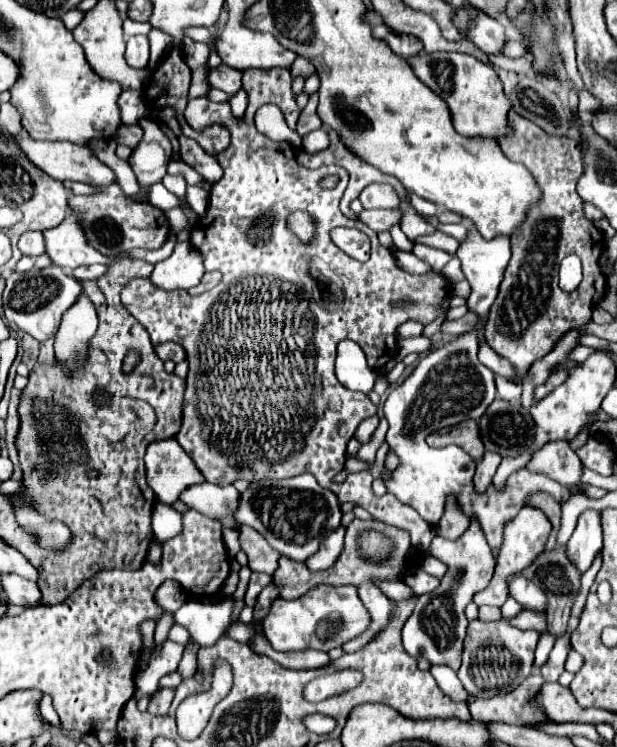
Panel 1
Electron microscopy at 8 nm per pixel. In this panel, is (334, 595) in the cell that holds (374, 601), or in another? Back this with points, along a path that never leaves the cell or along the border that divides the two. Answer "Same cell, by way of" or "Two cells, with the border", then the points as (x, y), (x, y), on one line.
Two cells, with the border (353, 638), (364, 632), (368, 628), (368, 623), (370, 623), (368, 610), (364, 609), (364, 604), (359, 598), (356, 587)

